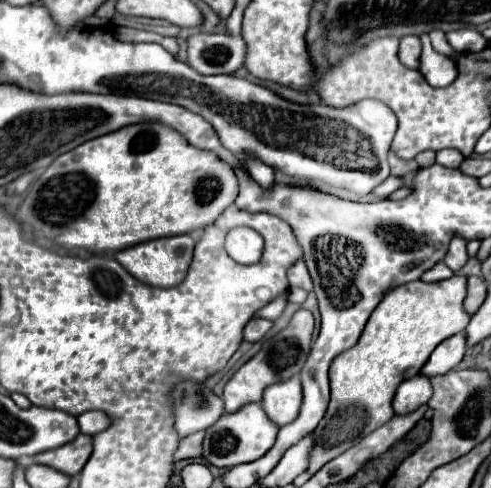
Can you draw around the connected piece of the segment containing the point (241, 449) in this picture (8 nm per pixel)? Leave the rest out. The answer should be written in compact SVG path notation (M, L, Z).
M246 403L234 413L224 413L212 427L206 429L204 457L216 467L232 467L262 457L276 441L278 427L268 419L260 403Z

